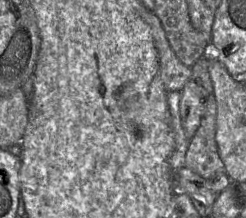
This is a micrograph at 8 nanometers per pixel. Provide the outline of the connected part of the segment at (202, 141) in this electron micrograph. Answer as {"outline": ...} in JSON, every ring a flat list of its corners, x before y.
{"outline":[[215,95,205,100,205,109,195,135,190,139,185,154,185,165,204,179,217,172,225,171,224,163,218,154,216,134,217,103]]}

